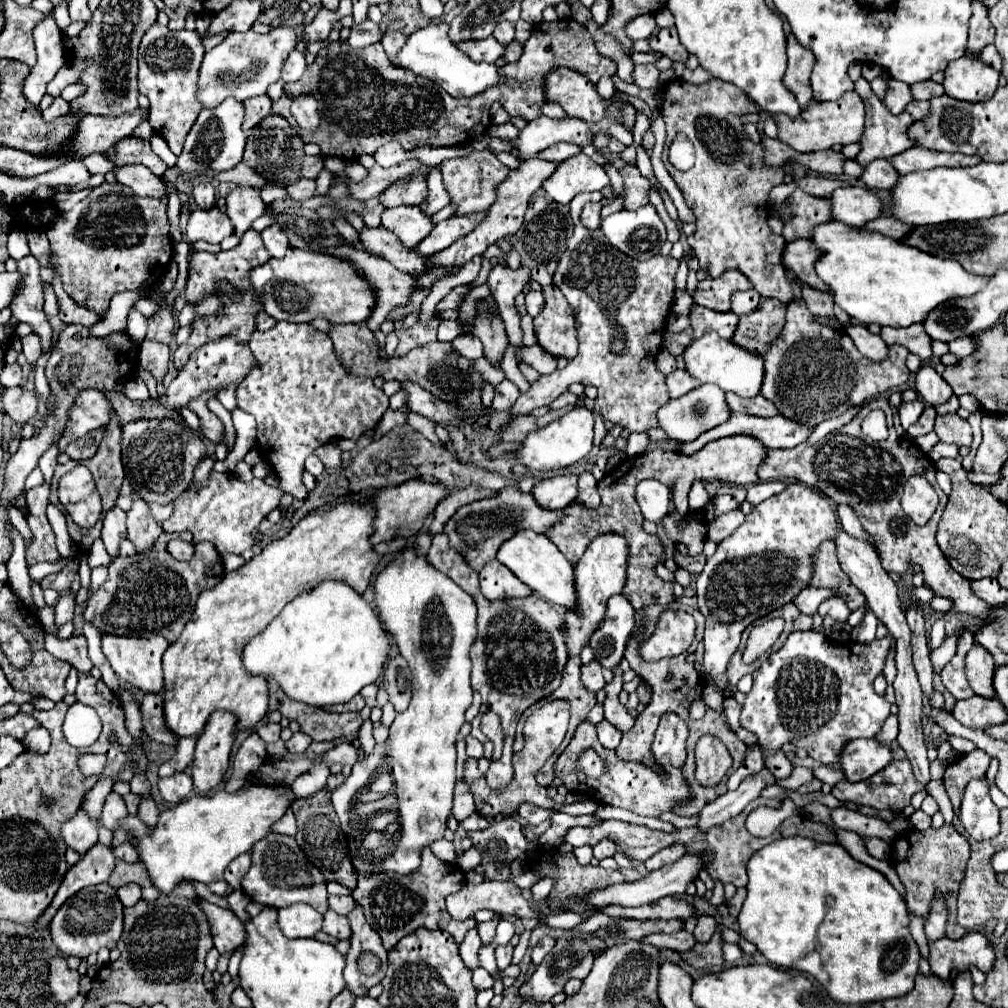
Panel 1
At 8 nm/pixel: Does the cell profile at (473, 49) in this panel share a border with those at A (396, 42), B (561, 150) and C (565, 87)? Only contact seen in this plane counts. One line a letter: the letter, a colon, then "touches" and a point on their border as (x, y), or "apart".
A: apart
B: apart
C: apart

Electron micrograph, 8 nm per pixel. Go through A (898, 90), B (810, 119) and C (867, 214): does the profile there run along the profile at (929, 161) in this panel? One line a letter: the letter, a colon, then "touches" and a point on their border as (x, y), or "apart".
A: apart
B: apart
C: apart

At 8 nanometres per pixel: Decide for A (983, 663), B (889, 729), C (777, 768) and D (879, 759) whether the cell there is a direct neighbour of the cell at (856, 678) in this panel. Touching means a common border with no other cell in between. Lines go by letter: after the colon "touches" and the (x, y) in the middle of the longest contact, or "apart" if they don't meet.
A: apart
B: touches (882, 726)
C: touches (772, 751)
D: touches (852, 740)

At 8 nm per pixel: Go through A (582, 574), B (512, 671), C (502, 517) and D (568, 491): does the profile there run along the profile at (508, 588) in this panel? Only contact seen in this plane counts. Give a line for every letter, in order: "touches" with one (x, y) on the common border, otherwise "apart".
A: apart
B: touches (498, 598)
C: touches (485, 564)
D: apart

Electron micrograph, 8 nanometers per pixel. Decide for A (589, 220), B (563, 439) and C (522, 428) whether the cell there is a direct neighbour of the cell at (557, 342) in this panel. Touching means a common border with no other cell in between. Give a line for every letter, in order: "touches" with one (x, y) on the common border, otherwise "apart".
A: apart
B: apart
C: apart

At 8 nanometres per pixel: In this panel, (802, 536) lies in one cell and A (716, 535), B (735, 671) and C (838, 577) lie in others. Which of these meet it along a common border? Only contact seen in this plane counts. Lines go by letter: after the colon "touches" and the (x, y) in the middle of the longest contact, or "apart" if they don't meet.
A: touches (733, 531)
B: touches (732, 656)
C: touches (814, 559)

